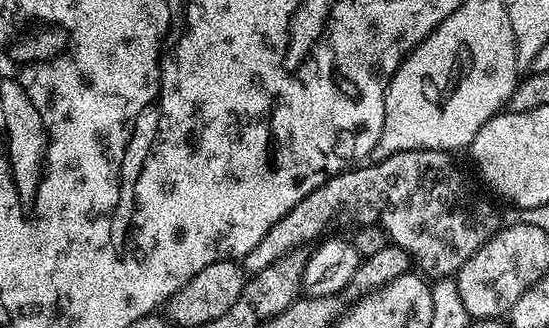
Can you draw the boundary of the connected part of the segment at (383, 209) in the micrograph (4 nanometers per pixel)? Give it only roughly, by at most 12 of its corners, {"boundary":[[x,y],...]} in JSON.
{"boundary":[[444,150],[343,170],[240,259],[251,275],[341,210],[379,223],[423,275],[498,233],[497,208]]}

